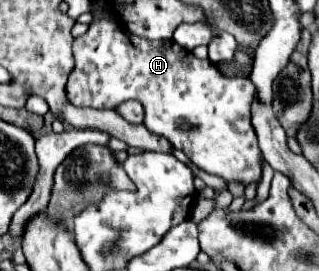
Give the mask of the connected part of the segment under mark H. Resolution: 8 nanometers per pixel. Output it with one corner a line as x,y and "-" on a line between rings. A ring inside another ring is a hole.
93,17
89,31
83,37
77,37
73,43
75,69
67,81
69,101
77,107
91,109
117,109
123,101
135,99
145,109
145,127
149,131
163,135
175,149
181,149
199,169
205,173
217,175
227,183
243,183
245,187
261,181
263,155
257,143
257,135
251,125
251,99
255,87
245,77
223,77
215,63
209,59
199,59
191,51
177,47
169,41
149,41
125,31
121,23
109,17

